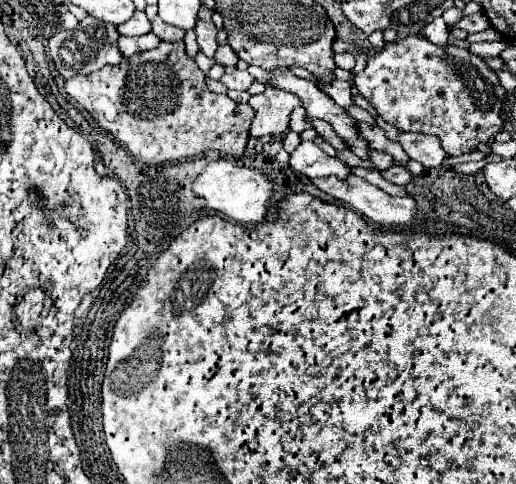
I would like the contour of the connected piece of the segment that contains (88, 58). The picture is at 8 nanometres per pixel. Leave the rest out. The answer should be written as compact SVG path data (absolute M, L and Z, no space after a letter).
M85 17L77 25L77 29L61 31L61 33L53 35L49 39L47 49L49 49L49 57L55 65L55 69L59 71L59 75L63 79L71 79L75 75L89 75L93 71L99 71L105 65L119 65L123 61L123 55L119 53L117 39L119 39L119 33L117 33L115 25L103 23L93 17Z

